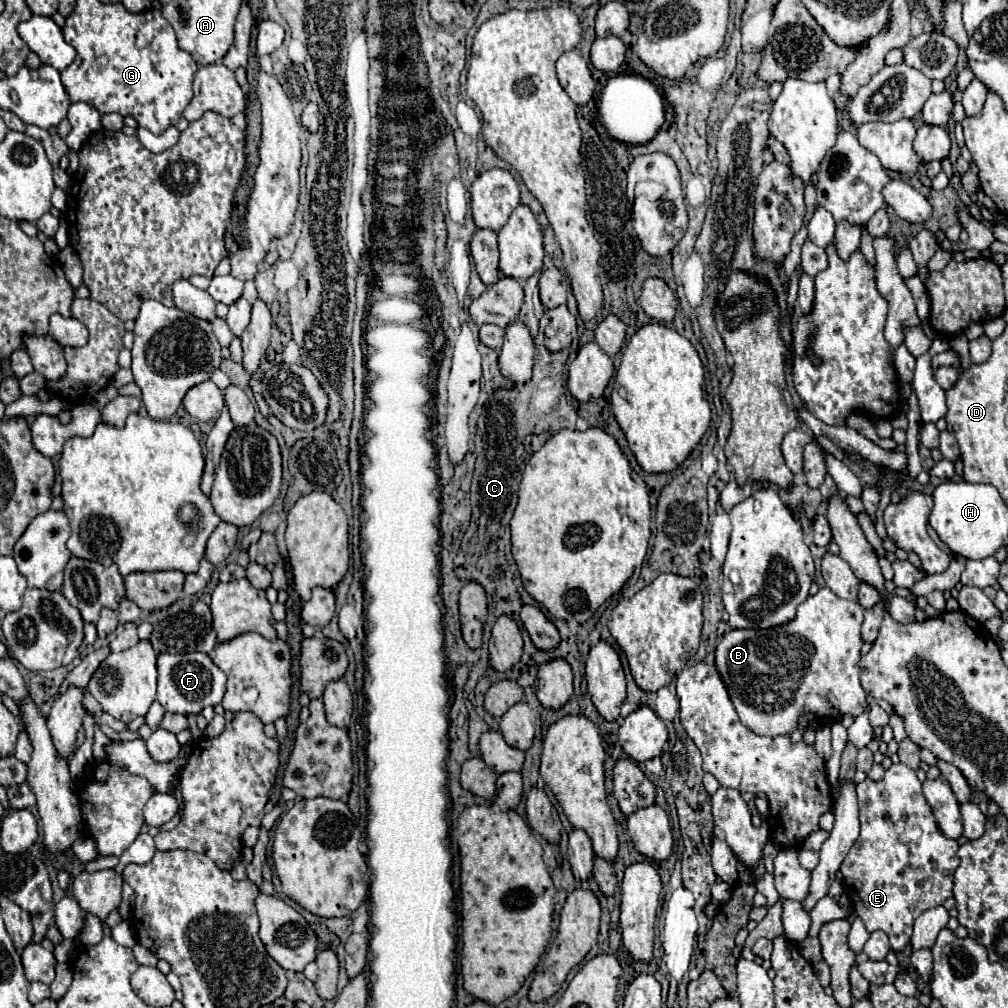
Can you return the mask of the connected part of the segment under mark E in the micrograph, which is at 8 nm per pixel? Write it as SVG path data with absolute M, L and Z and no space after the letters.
M893 764L889 770L885 770L885 776L879 782L871 782L869 778L863 780L861 784L857 784L857 796L861 806L861 836L857 838L857 842L853 844L853 848L841 864L843 884L845 890L855 896L849 900L855 914L865 922L865 928L869 932L883 930L889 936L893 952L901 952L911 938L915 918L921 912L943 904L945 898L953 896L953 872L959 866L959 844L955 840L945 838L939 832L933 812L921 792L921 782L915 776L915 772L905 764Z

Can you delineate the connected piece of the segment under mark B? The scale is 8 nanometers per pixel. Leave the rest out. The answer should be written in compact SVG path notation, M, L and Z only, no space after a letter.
M825 586L815 596L809 596L803 604L799 604L795 620L783 626L769 630L725 632L717 642L715 664L729 690L729 696L735 704L741 722L757 734L779 736L793 732L799 714L807 710L815 718L863 714L865 690L859 684L859 650L863 646L861 624L863 624L863 608L853 600L839 598Z

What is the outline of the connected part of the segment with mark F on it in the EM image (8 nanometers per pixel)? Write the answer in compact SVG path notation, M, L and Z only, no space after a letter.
M161 654L157 660L159 684L157 700L167 712L175 714L199 714L205 706L217 706L225 694L227 676L213 664L207 654Z

